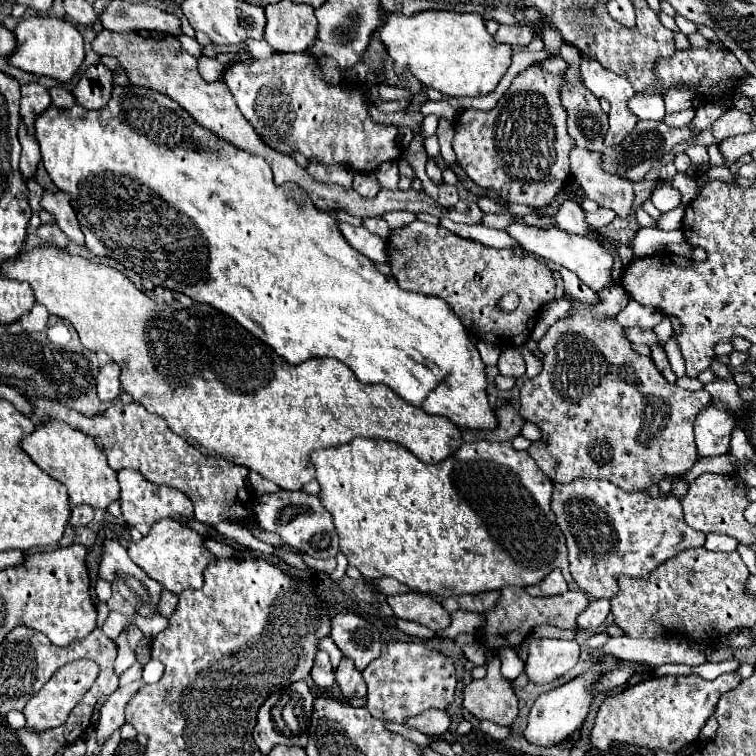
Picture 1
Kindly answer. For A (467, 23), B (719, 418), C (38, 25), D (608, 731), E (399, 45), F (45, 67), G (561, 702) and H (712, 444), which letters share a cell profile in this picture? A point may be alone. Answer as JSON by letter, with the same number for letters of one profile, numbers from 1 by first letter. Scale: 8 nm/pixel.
{"A":1,"B":2,"C":3,"D":4,"E":1,"F":3,"G":5,"H":2}

